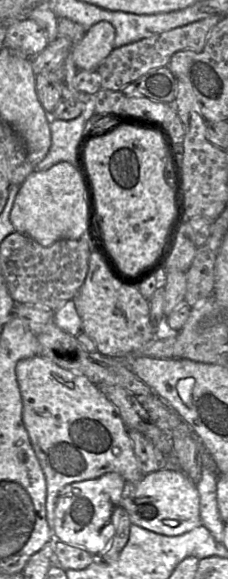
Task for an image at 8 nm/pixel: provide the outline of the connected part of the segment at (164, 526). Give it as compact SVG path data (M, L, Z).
M167 467L142 476L133 493L123 499L131 524L165 535L178 536L201 524L200 496L195 483L177 467Z

